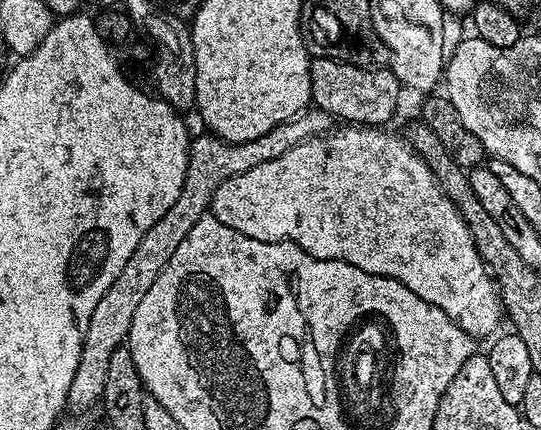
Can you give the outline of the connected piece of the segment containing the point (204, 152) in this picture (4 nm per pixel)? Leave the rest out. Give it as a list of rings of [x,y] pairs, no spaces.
[[[308,107],[302,113],[297,114],[291,121],[285,121],[273,127],[265,135],[253,139],[249,143],[234,145],[228,141],[222,141],[220,137],[206,135],[207,137],[196,136],[191,142],[189,163],[185,183],[181,187],[181,195],[177,195],[177,203],[145,231],[141,243],[137,243],[137,251],[129,255],[129,263],[121,267],[121,275],[113,279],[109,291],[101,295],[101,303],[93,310],[93,319],[89,319],[89,331],[85,331],[85,343],[81,347],[81,359],[77,363],[77,371],[73,375],[73,381],[69,383],[67,395],[68,406],[75,411],[87,411],[91,404],[98,402],[103,395],[105,387],[105,374],[109,371],[109,358],[113,351],[117,351],[127,340],[127,332],[133,323],[133,315],[141,299],[145,299],[145,291],[153,287],[153,279],[169,263],[173,251],[181,247],[181,239],[193,231],[193,223],[198,217],[204,216],[211,208],[211,197],[215,188],[225,179],[237,175],[241,171],[249,171],[249,167],[257,167],[257,163],[265,163],[269,159],[277,159],[277,155],[285,155],[293,147],[300,145],[303,141],[309,141],[313,137],[323,137],[331,132],[333,118],[324,111]]]

